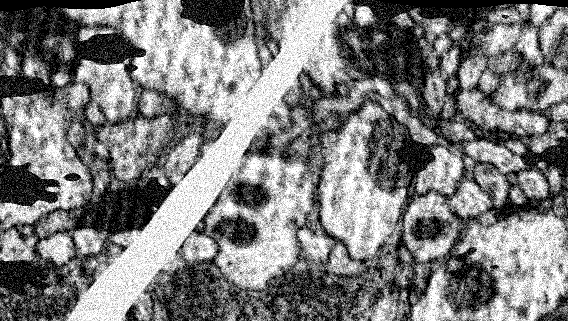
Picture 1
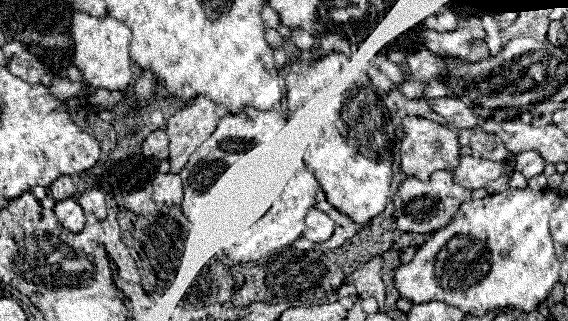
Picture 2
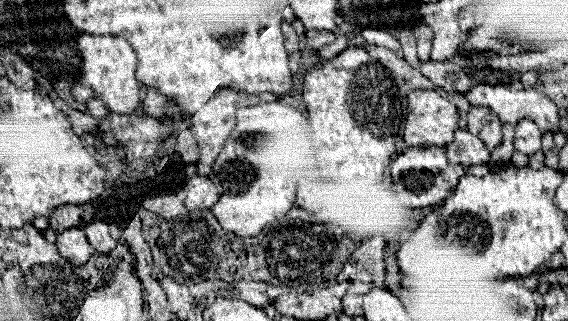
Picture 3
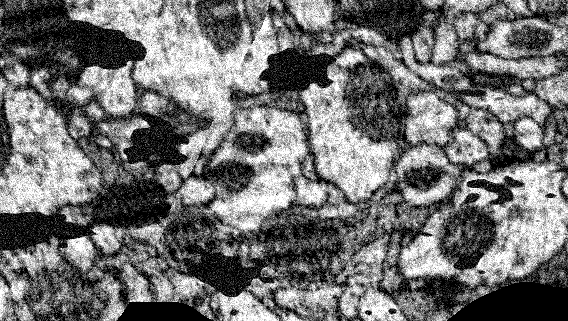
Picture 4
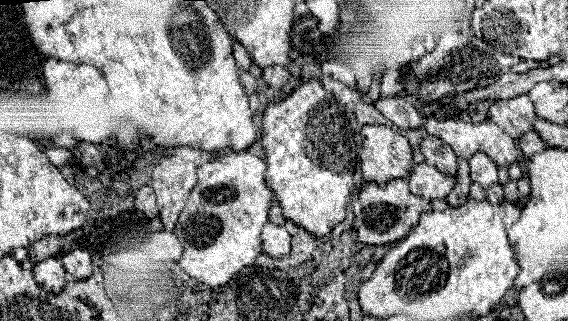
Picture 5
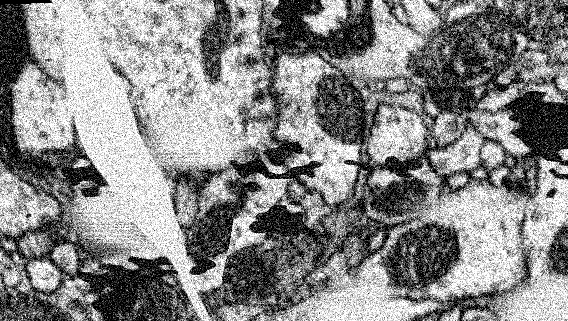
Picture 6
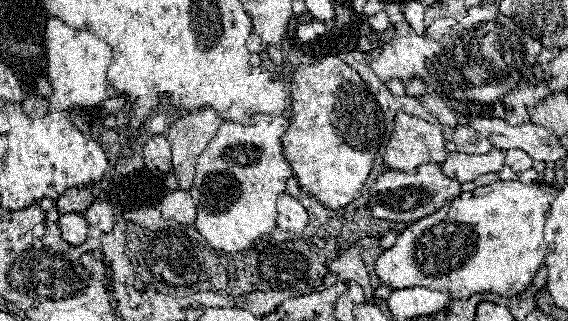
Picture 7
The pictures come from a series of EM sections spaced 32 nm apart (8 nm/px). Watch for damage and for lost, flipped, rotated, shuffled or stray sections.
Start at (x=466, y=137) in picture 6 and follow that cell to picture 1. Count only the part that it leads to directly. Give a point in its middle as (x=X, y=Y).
(x=469, y=202)

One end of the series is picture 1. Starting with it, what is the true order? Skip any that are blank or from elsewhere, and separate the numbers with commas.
1, 4, 3, 5, 2, 7, 6

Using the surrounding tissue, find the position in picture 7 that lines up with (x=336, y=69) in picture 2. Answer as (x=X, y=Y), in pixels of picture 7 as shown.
(x=335, y=74)

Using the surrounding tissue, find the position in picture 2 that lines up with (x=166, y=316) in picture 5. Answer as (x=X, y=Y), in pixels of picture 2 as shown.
(x=198, y=290)

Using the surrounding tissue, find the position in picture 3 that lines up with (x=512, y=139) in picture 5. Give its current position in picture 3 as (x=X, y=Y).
(x=561, y=109)

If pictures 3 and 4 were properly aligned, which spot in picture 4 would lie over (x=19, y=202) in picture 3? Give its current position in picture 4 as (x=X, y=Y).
(x=21, y=201)

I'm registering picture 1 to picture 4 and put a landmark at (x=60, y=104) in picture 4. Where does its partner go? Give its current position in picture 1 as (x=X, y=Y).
(x=57, y=105)

